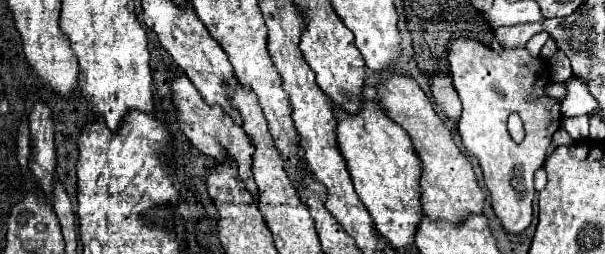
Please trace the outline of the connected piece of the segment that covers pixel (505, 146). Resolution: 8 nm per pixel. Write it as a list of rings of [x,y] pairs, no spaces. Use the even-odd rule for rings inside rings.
[[[456,38],[450,42],[448,64],[450,64],[454,88],[462,102],[462,114],[458,120],[458,132],[462,136],[462,142],[464,142],[468,154],[478,158],[480,166],[482,166],[484,182],[492,196],[492,208],[494,208],[496,216],[500,218],[502,226],[510,234],[520,234],[532,222],[532,198],[536,194],[536,190],[532,186],[532,176],[544,164],[544,154],[546,154],[548,144],[552,142],[552,134],[562,126],[560,100],[550,98],[546,94],[546,86],[550,84],[550,66],[544,58],[532,56],[524,46],[502,48],[500,52],[496,52],[494,48],[484,46],[482,42],[470,40],[470,38]],[[512,112],[520,114],[524,130],[526,130],[526,140],[522,144],[512,142],[508,130],[506,130],[506,120]]]

